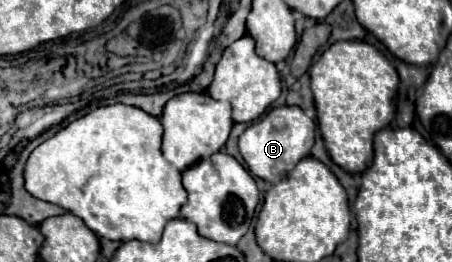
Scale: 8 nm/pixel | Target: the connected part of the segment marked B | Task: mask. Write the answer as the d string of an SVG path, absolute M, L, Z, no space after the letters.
M278 106L278 108L272 108L258 122L250 124L240 134L238 148L240 148L240 154L242 154L248 170L254 176L258 176L270 184L276 184L302 158L306 158L310 154L310 148L314 146L314 132L316 132L316 124L298 106Z

